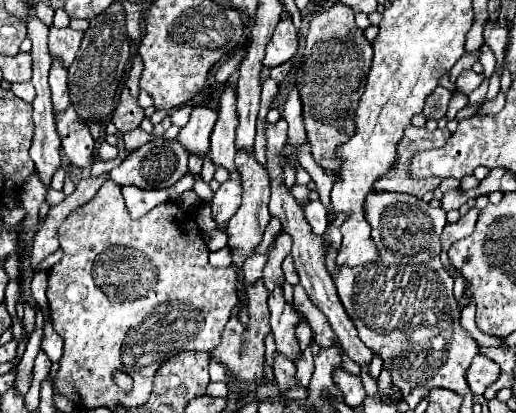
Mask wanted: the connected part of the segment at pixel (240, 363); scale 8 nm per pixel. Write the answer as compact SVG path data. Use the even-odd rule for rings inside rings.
M258 279L252 285L244 287L244 309L248 309L248 327L244 327L242 321L238 321L238 313L240 307L236 305L236 309L232 311L230 321L226 323L226 329L222 333L222 341L216 349L210 351L212 361L226 365L234 377L246 385L258 385L264 379L264 337L270 333L270 323L268 323L268 289L264 287L264 281Z

